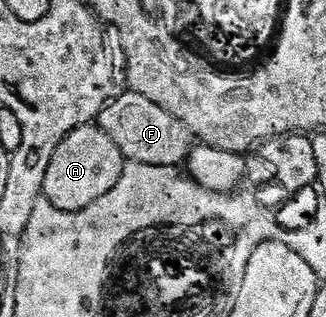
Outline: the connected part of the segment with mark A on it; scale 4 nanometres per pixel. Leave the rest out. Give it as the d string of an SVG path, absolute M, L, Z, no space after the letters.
M78 126L58 145L56 156L52 156L52 164L48 164L48 176L44 176L42 189L45 201L64 212L88 208L88 204L96 204L100 196L116 188L116 180L120 180L126 163L127 159L122 157L116 140L112 140L112 136L108 136L108 132L104 132L101 126Z

